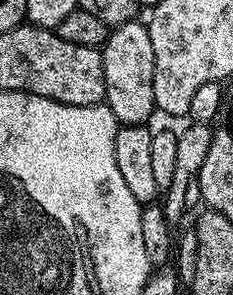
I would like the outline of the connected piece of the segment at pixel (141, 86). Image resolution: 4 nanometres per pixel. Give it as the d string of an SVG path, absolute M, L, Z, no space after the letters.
M143 22L124 23L109 34L102 48L104 70L104 98L106 106L114 113L117 124L144 125L154 112L154 45L150 45L150 33Z

